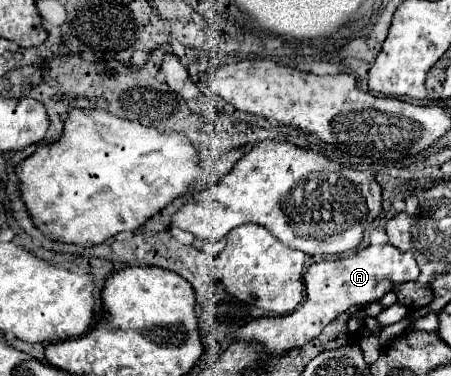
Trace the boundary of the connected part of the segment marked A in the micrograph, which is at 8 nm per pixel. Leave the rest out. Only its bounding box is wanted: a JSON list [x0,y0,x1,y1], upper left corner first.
[235,244,419,354]

